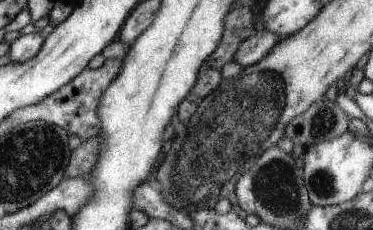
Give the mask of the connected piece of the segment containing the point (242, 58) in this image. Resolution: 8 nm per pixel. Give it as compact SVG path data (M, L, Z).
M267 29L255 31L236 47L235 54L232 55L229 62L237 63L242 68L257 63L265 54L269 53L274 43L279 39L280 36L276 36Z

